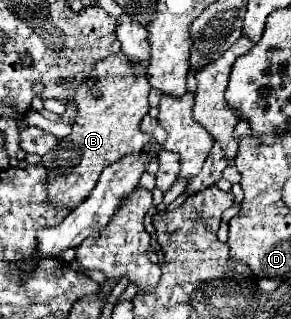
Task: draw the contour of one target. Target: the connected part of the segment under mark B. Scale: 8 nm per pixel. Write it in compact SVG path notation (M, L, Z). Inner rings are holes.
M122 52L100 60L92 68L92 76L76 86L76 106L78 116L72 132L62 138L56 150L42 156L42 166L48 170L48 198L52 206L62 210L72 210L96 186L100 170L118 162L128 154L140 154L150 142L150 136L140 130L140 120L150 110L148 94L152 86L146 80L146 64L132 66ZM94 90L100 90L96 96Z

